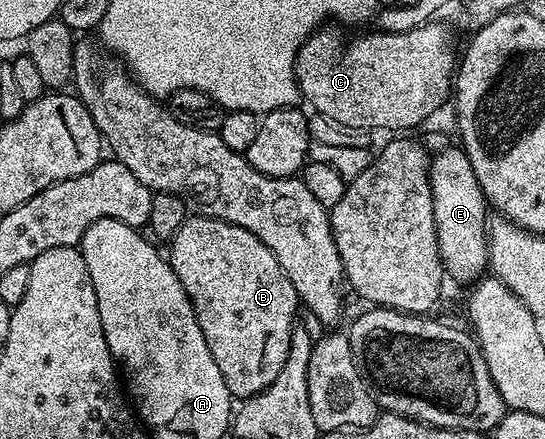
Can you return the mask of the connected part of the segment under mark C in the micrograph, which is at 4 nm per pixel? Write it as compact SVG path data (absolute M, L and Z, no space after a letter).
M431 21L429 23L424 24L423 27L417 27L416 29L412 29L408 33L396 33L395 35L389 35L388 33L384 33L383 31L379 31L377 29L371 30L371 35L349 35L347 28L342 25L323 25L318 28L317 31L312 32L310 36L307 37L307 39L304 41L304 45L300 48L298 51L298 60L294 63L294 72L296 73L296 77L298 78L298 90L300 92L301 98L303 100L306 99L308 102L311 103L313 110L317 112L317 114L326 116L333 122L338 122L342 126L352 126L352 127L364 127L369 129L377 129L376 127L418 127L421 125L422 122L425 121L426 118L429 117L429 115L434 115L438 111L438 106L441 105L442 102L445 101L446 98L451 98L452 95L452 80L455 78L456 75L456 51L454 55L454 35L452 32L449 31L448 28L445 27L444 24L438 23L439 21Z

